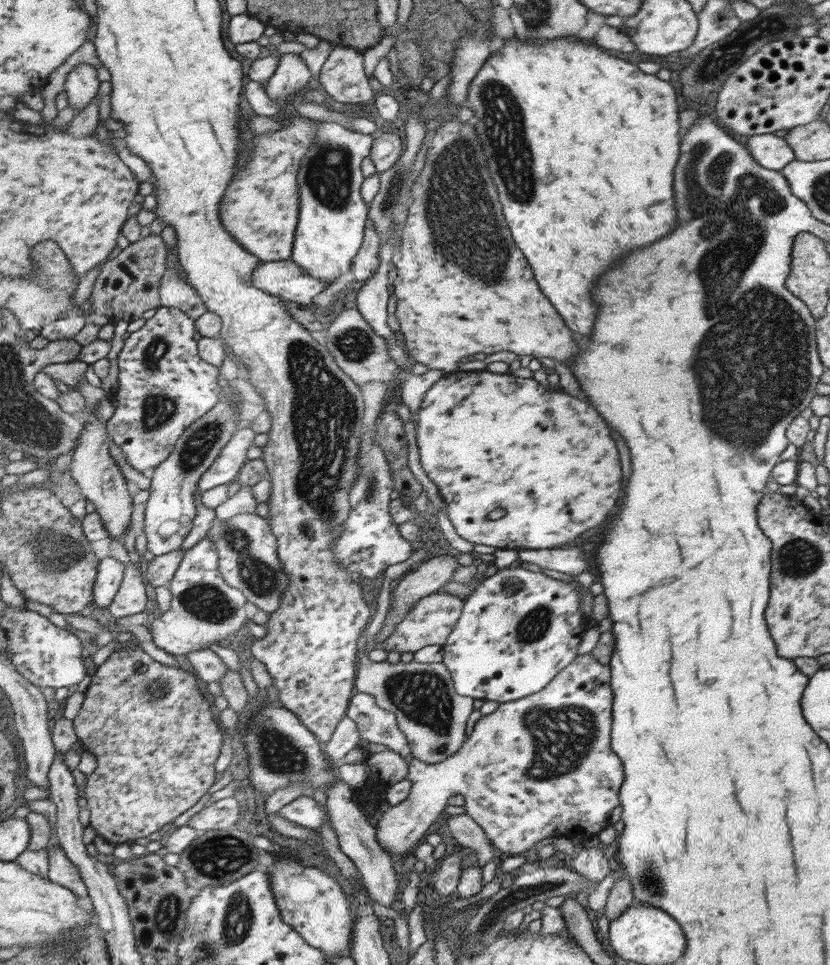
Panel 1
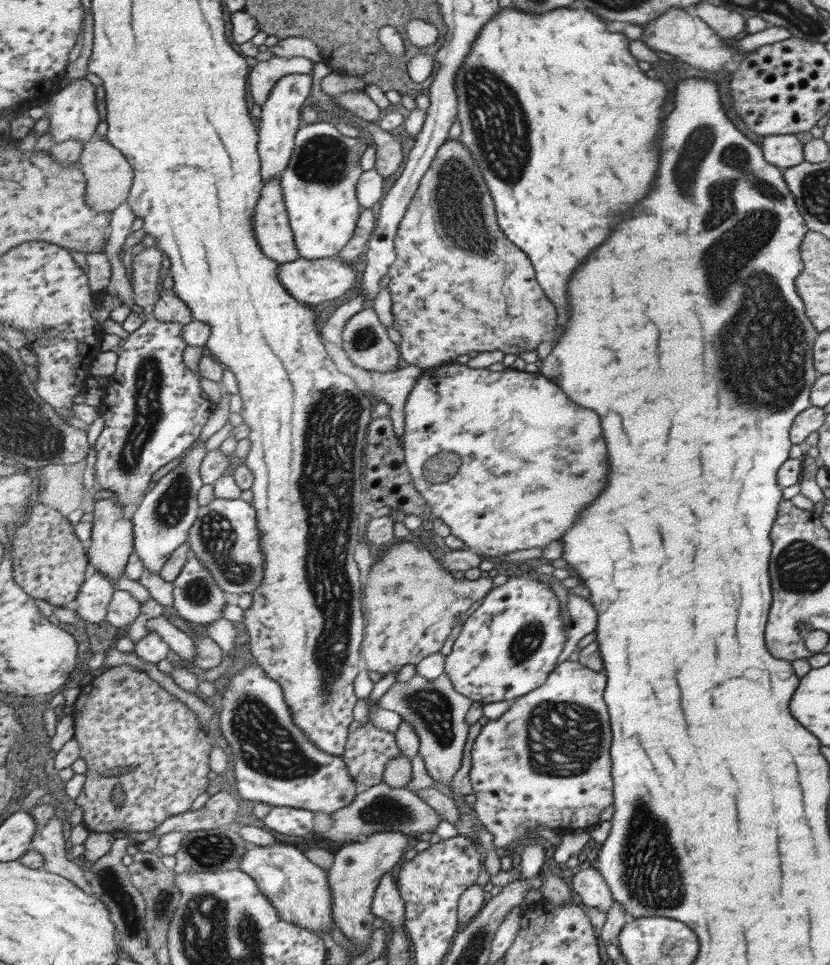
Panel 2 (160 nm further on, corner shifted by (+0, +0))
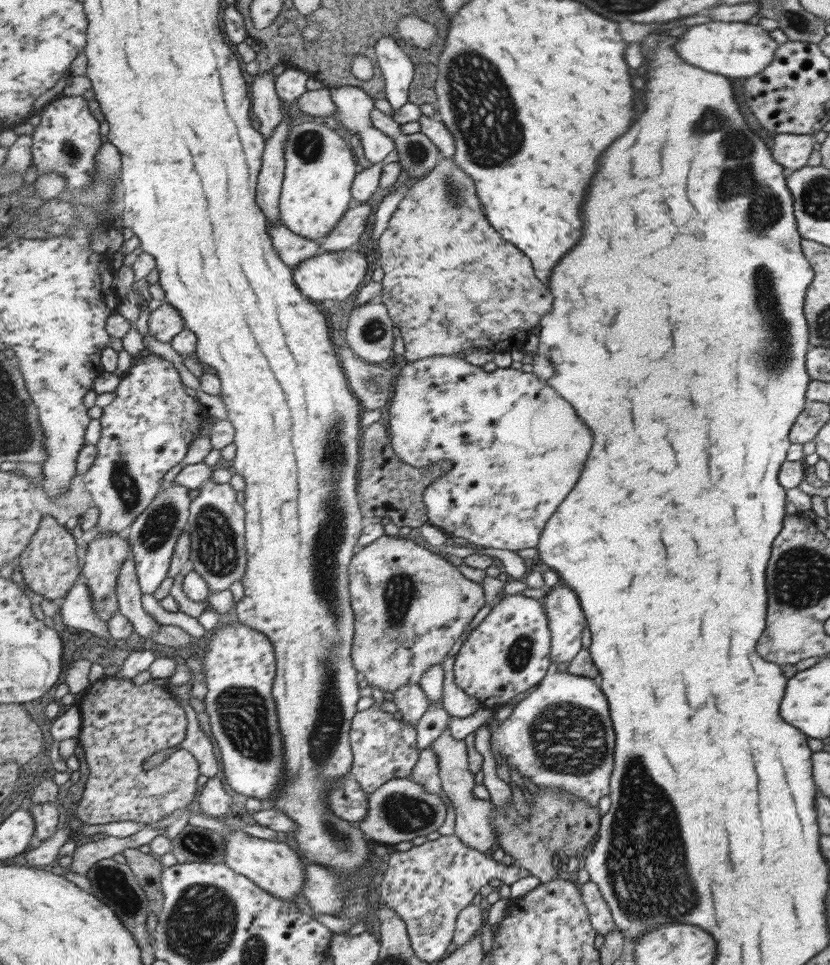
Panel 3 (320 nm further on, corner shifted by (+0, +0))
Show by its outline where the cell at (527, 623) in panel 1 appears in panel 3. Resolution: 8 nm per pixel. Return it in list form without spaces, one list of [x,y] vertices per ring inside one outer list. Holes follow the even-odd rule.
[[[521,594],[502,597],[456,654],[457,684],[486,707],[504,705],[537,686],[553,662],[550,624],[547,610],[539,600]]]

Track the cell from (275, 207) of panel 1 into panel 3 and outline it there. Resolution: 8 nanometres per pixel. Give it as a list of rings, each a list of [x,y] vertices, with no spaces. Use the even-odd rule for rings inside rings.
[[[282,219],[278,222],[269,222],[269,231],[277,254],[290,267],[295,268],[298,264],[320,255],[323,251],[319,242],[313,242],[309,238],[303,238],[303,235],[295,234],[295,231],[284,225]]]

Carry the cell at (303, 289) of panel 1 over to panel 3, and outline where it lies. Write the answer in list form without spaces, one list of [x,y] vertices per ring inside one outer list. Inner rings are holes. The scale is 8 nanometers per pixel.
[[[322,251],[320,255],[309,258],[294,268],[294,281],[303,294],[306,294],[307,298],[311,298],[312,301],[343,301],[359,290],[357,286],[363,284],[367,272],[369,272],[369,262],[363,252]]]

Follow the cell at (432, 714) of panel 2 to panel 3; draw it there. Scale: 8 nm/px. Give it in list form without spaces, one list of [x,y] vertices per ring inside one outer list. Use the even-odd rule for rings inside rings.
[[[451,721],[447,723],[445,733],[431,746],[440,758],[442,787],[446,796],[455,808],[455,834],[471,848],[487,852],[491,846],[498,845],[498,836],[492,823],[495,807],[489,800],[480,800],[473,797],[475,788],[475,773],[470,769],[468,746],[465,740],[457,740],[451,735]]]

